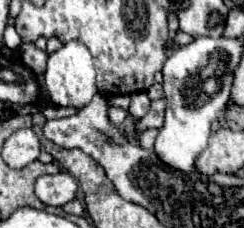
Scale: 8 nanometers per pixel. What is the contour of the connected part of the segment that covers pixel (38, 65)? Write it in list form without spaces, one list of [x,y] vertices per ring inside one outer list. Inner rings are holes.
[[[22,42],[22,44],[20,44],[20,56],[22,56],[22,62],[24,62],[28,68],[32,68],[36,74],[44,72],[48,54],[42,52],[42,50],[38,50],[38,48],[34,46],[34,42]]]

